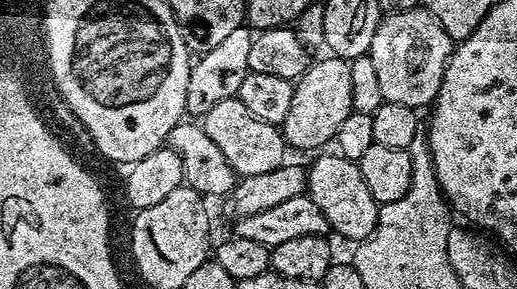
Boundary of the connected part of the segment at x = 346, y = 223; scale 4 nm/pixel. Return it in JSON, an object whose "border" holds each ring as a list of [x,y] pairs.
{"border":[[[339,154],[321,156],[307,168],[307,194],[319,206],[330,229],[345,240],[360,242],[372,234],[377,225],[377,199],[363,182],[360,163],[343,158]]]}

